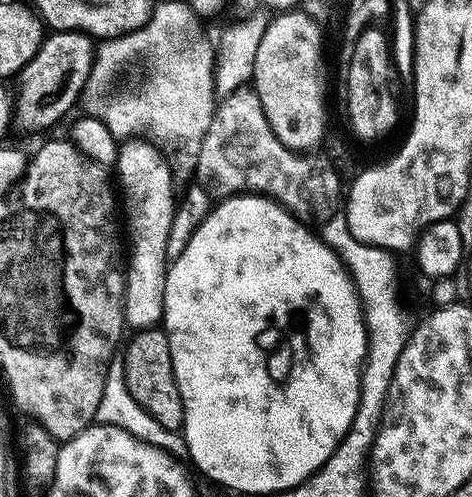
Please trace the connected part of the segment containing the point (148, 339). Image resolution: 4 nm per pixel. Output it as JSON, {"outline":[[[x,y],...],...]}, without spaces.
{"outline":[[[153,326],[135,331],[133,335],[131,340],[129,337],[125,341],[123,351],[124,382],[127,383],[128,392],[166,430],[181,433],[184,406],[172,370],[167,333],[161,327]]]}

